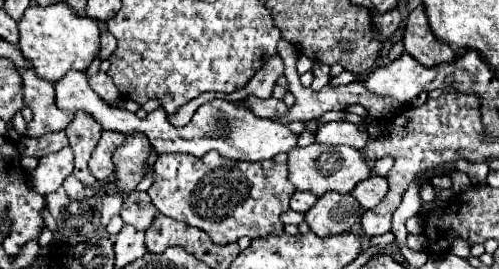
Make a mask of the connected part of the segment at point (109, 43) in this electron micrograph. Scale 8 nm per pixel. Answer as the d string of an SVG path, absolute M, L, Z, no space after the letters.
M105 25L103 31L101 31L101 51L99 51L99 57L111 57L115 47L117 47L117 39L109 33L109 29Z

